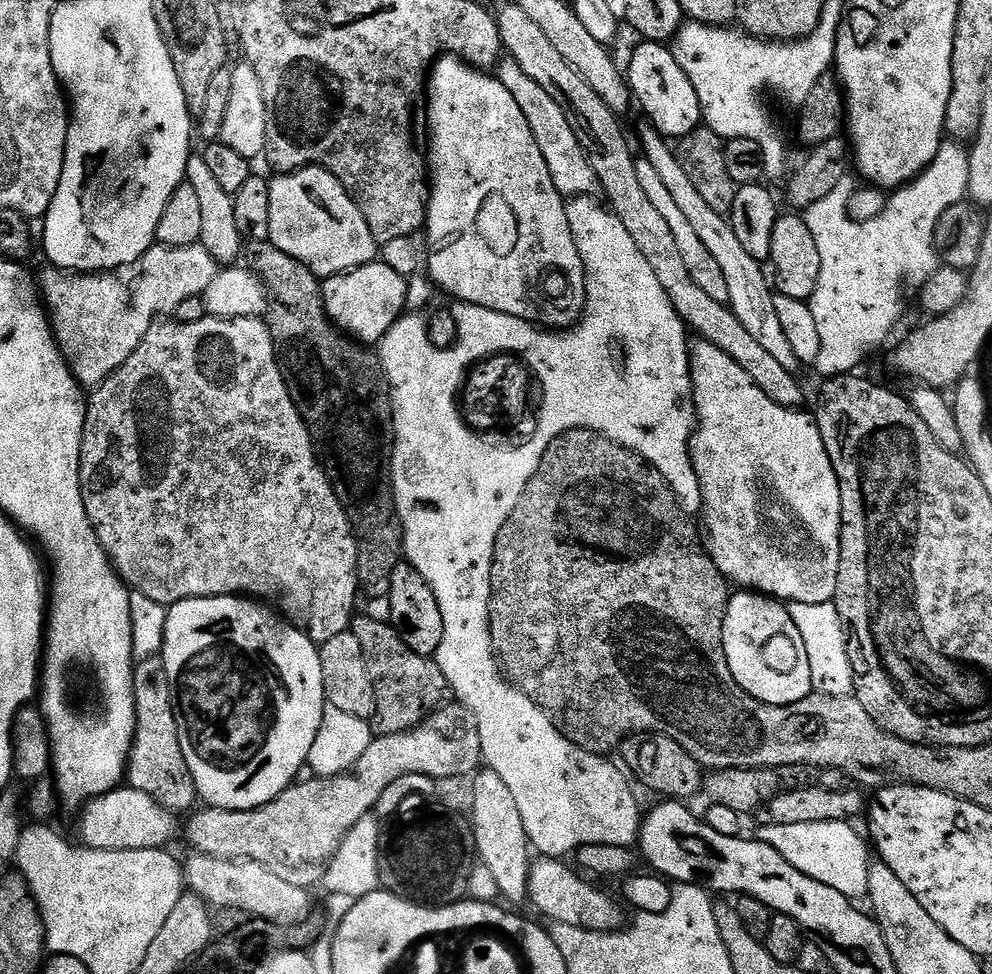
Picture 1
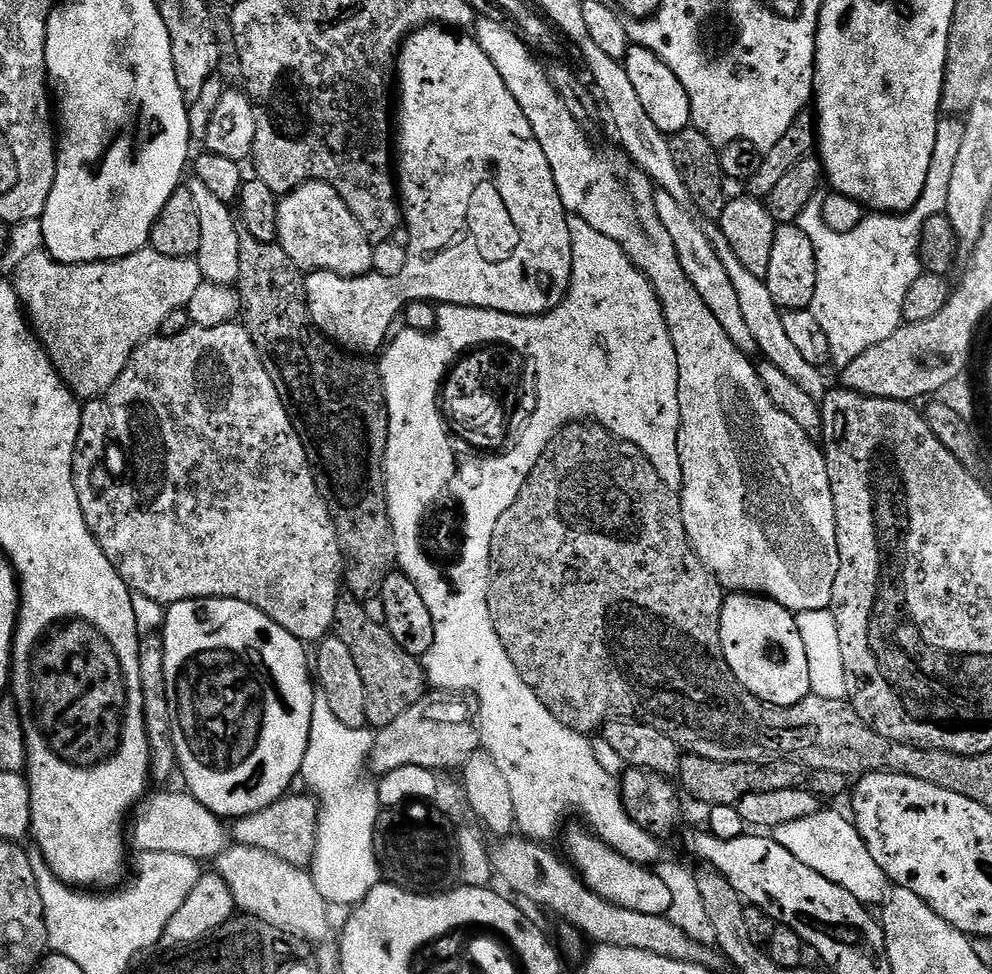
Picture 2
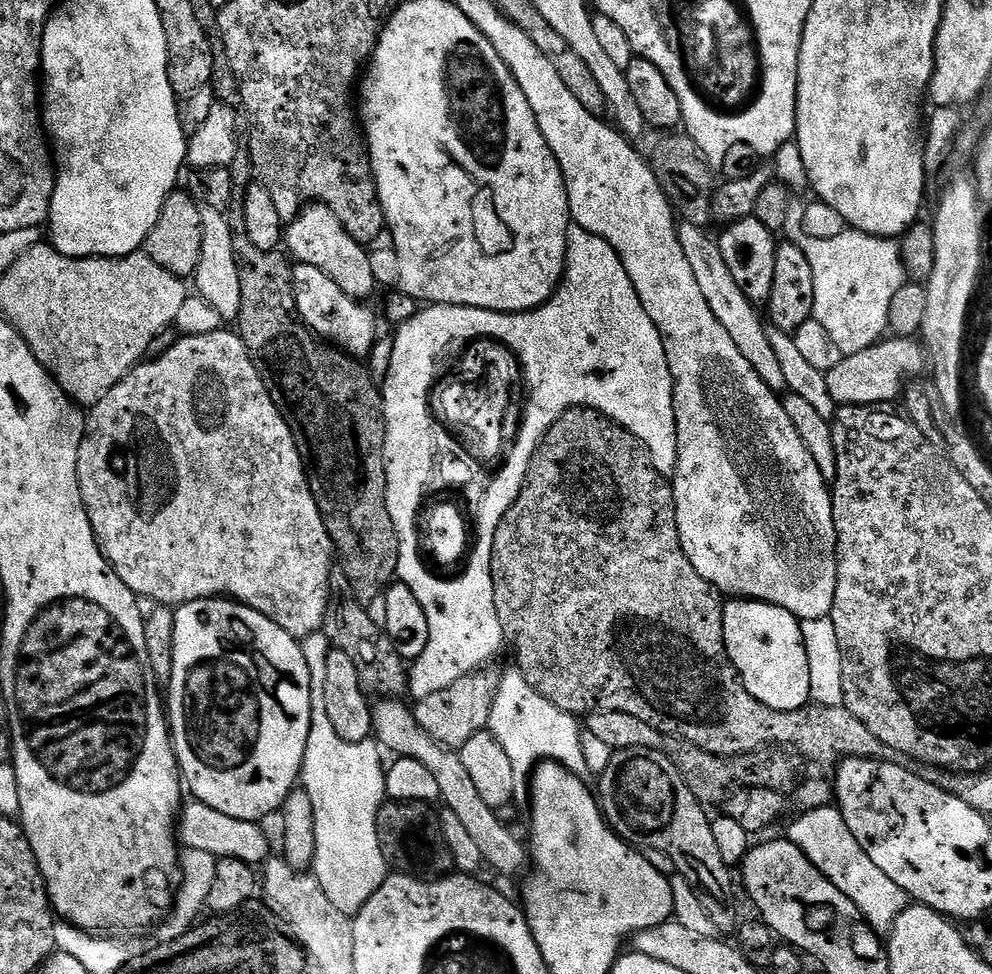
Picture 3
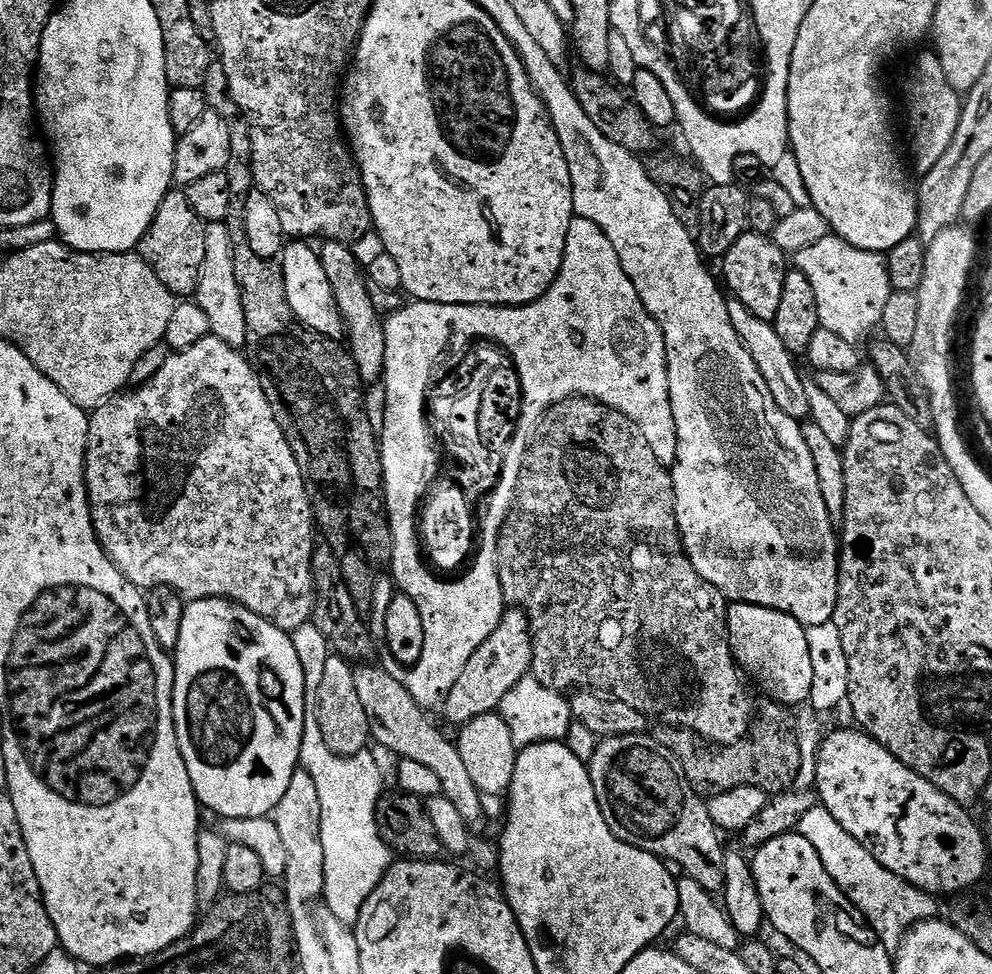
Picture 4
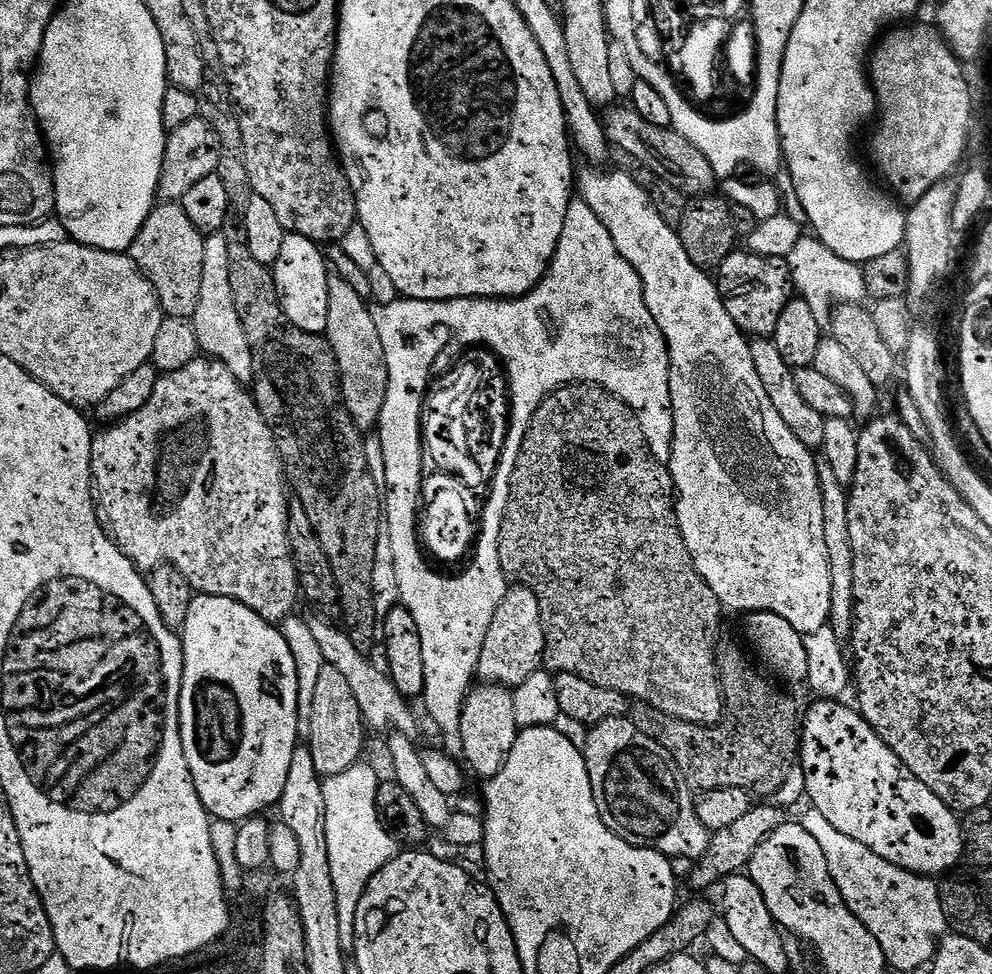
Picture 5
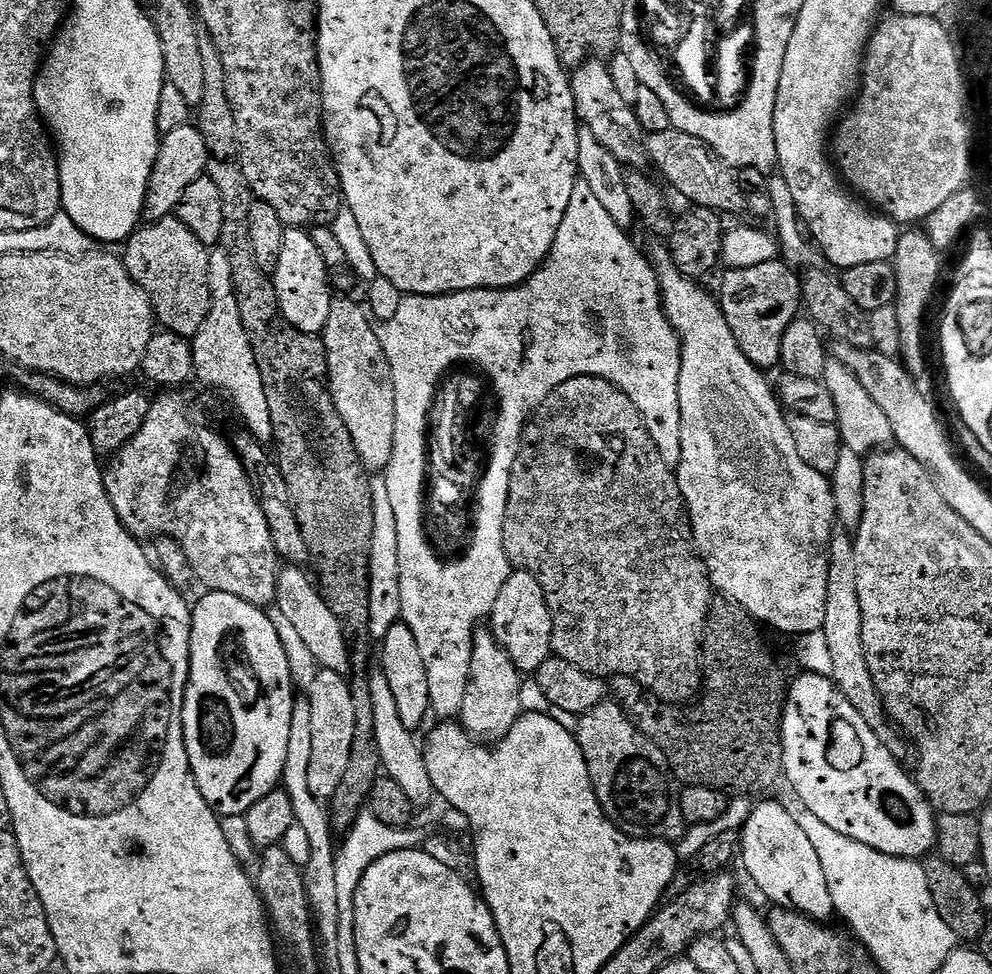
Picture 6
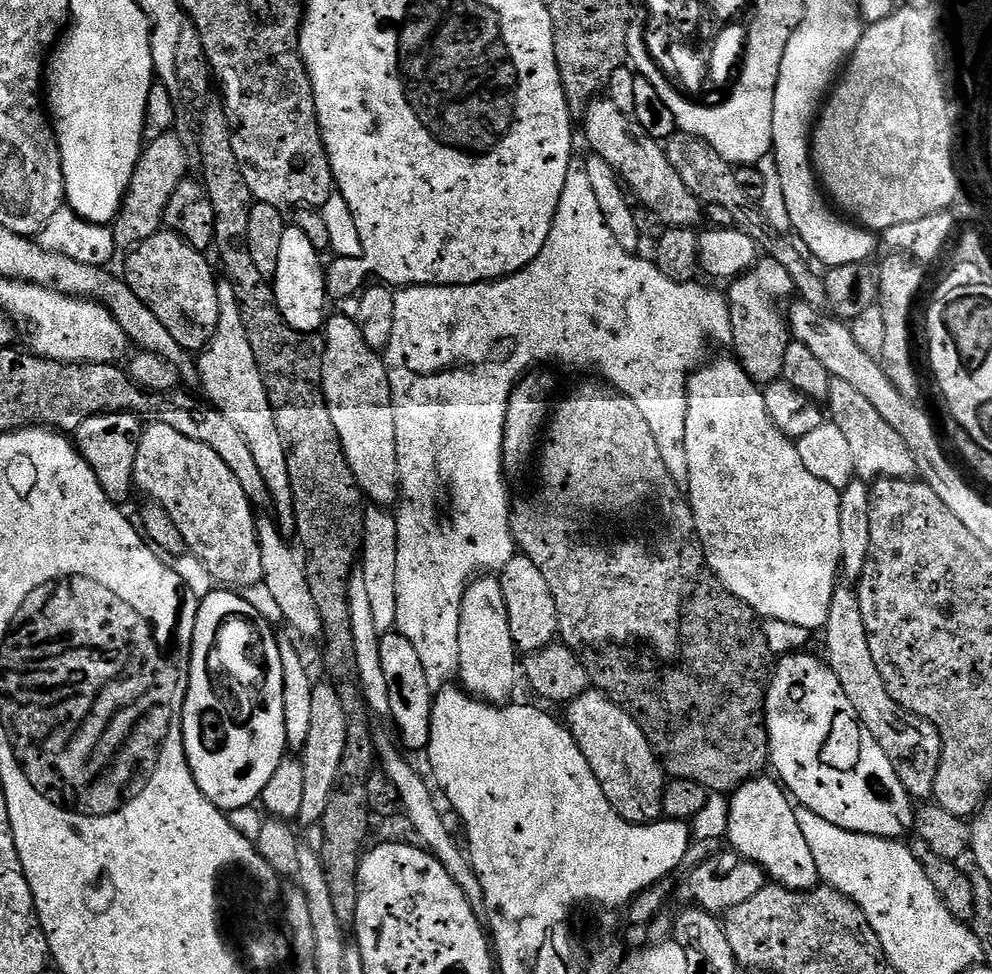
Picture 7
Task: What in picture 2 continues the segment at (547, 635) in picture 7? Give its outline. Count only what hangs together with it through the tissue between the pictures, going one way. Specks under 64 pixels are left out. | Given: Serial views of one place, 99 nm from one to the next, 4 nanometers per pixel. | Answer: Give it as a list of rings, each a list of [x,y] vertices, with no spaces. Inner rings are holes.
[[[425,698],[414,702],[406,714],[398,714],[390,726],[375,733],[368,762],[377,777],[385,776],[390,770],[398,770],[398,766],[463,769],[467,760],[481,747],[478,720],[473,705],[467,699],[444,699],[448,700]]]

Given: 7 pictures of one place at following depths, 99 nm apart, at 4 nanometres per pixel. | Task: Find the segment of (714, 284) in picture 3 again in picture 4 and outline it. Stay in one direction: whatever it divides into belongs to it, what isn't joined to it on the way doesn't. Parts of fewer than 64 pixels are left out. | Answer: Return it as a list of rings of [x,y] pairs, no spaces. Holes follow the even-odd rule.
[[[734,299],[728,300],[728,309],[730,310],[730,322],[734,322],[734,330],[738,330],[738,338],[742,338],[742,346],[754,358],[754,366],[758,366],[758,374],[766,381],[766,387],[770,390],[770,395],[774,402],[778,402],[778,410],[782,414],[790,414],[790,418],[801,422],[807,421],[810,417],[810,402],[806,402],[806,380],[800,377],[800,368],[797,357],[792,355],[790,350],[786,350],[786,345],[782,338],[778,338],[778,330],[775,323],[754,318],[742,302]]]

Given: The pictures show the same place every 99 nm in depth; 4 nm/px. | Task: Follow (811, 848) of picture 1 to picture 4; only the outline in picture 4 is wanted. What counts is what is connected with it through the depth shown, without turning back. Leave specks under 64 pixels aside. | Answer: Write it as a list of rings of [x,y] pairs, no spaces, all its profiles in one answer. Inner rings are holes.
[[[823,806],[810,810],[810,814],[802,818],[798,831],[806,838],[806,842],[810,842],[810,846],[814,846],[814,850],[818,850],[818,858],[822,858],[822,866],[826,866],[830,878],[834,878],[846,898],[850,898],[852,905],[871,924],[888,952],[894,954],[900,949],[900,941],[908,929],[921,924],[923,920],[937,919],[937,897],[931,892],[915,888],[898,874],[886,870],[886,866],[878,863],[876,856],[870,854],[870,850],[866,850],[862,842],[855,840],[850,834],[846,834],[846,830],[842,830],[842,826],[838,826],[830,810]]]

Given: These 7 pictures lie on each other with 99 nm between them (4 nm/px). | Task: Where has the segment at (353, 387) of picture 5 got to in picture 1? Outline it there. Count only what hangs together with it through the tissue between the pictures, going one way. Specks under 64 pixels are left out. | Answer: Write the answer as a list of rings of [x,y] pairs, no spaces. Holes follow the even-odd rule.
[[[313,166],[273,177],[268,240],[282,254],[290,254],[290,258],[309,268],[317,278],[354,271],[377,259],[378,245],[374,234],[370,234],[370,226],[366,226],[366,218],[362,218],[362,210],[358,210],[334,174]]]

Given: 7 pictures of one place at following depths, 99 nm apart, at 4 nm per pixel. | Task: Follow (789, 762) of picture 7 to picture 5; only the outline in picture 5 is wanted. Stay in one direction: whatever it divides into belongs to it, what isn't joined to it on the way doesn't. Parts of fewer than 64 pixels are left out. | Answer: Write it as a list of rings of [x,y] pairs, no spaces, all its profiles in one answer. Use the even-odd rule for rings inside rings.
[[[820,698],[815,702],[817,704],[805,716],[803,713],[798,753],[798,768],[804,771],[804,788],[812,799],[811,807],[818,809],[834,830],[842,830],[846,838],[862,842],[862,846],[874,850],[878,858],[886,858],[886,862],[894,862],[894,866],[902,870],[929,878],[940,878],[951,873],[948,871],[959,860],[965,859],[961,817],[946,806],[946,802],[942,802],[930,786],[910,774],[898,754],[882,742],[882,738],[855,707],[847,708],[836,698]]]

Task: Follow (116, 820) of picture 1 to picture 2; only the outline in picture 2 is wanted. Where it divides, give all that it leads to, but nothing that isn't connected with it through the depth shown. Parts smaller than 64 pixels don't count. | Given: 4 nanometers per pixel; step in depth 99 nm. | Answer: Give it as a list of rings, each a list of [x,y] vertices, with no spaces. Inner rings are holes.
[[[187,791],[154,792],[140,801],[130,824],[130,844],[136,847],[137,853],[186,854],[186,858],[197,862],[212,862],[227,851],[230,832],[221,817],[202,806],[202,802],[198,802]]]

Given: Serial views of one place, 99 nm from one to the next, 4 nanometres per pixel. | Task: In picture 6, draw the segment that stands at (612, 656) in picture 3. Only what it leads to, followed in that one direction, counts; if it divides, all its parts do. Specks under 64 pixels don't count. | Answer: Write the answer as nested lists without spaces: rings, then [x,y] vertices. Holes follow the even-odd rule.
[[[579,376],[562,382],[532,413],[520,436],[518,458],[514,458],[514,470],[510,474],[510,494],[506,502],[506,518],[502,522],[502,542],[513,569],[534,574],[542,594],[546,594],[546,606],[552,619],[552,650],[554,655],[586,670],[597,678],[623,678],[633,680],[645,692],[650,692],[667,704],[687,705],[702,692],[702,641],[706,636],[708,613],[714,603],[714,585],[708,575],[708,567],[700,558],[692,542],[692,526],[688,523],[684,499],[676,481],[673,465],[667,464],[646,430],[646,422],[640,411],[608,380],[600,376]]]

